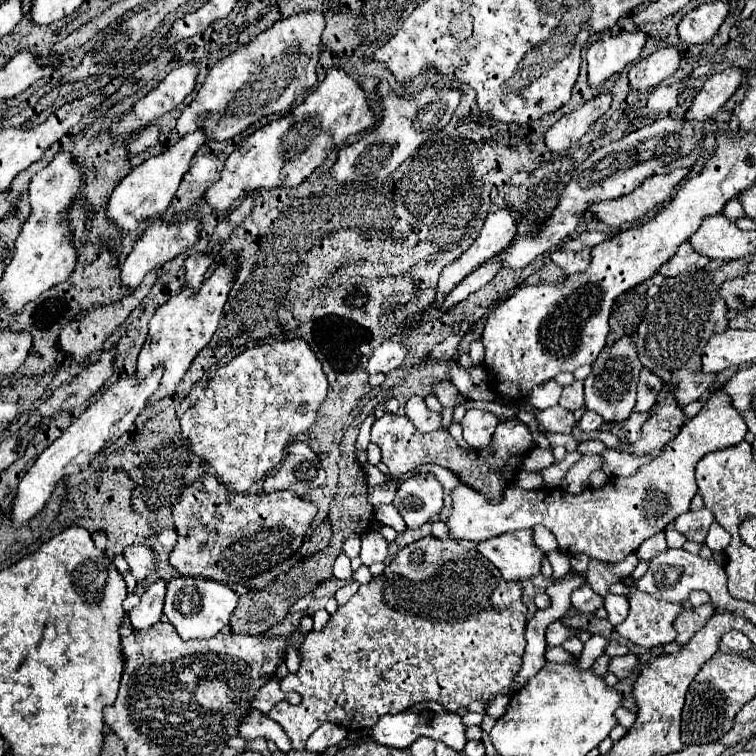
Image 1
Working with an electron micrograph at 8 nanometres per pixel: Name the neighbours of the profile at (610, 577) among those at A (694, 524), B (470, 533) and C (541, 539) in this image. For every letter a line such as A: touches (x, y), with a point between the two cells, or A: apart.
A: apart
B: touches (612, 562)
C: apart

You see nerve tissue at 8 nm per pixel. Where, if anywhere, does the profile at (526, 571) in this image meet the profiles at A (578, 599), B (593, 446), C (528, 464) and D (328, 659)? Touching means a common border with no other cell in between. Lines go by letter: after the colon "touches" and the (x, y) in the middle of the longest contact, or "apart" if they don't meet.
A: apart
B: apart
C: apart
D: touches (495, 566)

